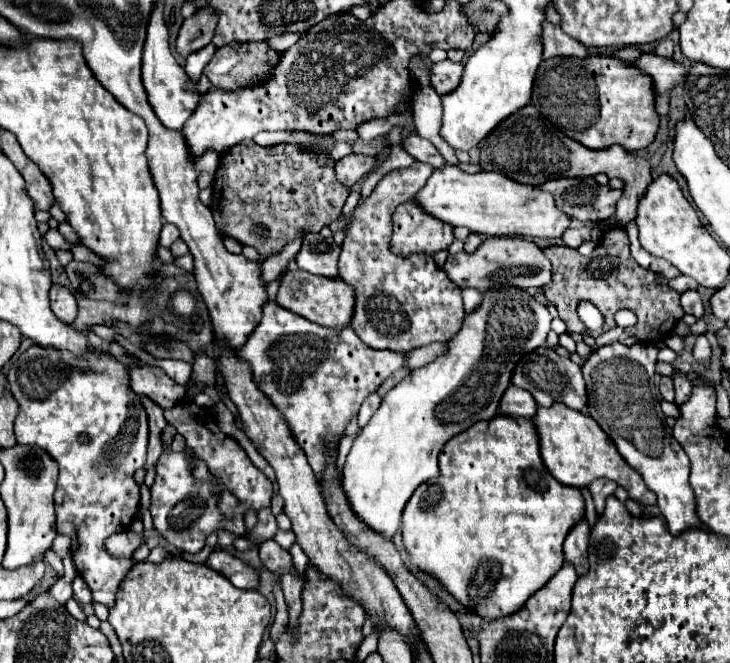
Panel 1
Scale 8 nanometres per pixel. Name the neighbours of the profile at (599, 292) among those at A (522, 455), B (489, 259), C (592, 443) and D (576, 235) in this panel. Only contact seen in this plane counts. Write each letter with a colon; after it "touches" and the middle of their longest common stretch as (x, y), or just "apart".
A: apart
B: touches (551, 269)
C: apart
D: touches (570, 247)

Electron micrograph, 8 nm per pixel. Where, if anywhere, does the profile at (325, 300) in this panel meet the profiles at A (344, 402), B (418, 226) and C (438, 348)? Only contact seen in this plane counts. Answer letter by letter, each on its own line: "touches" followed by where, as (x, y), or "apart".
A: touches (308, 319)
B: apart
C: apart

